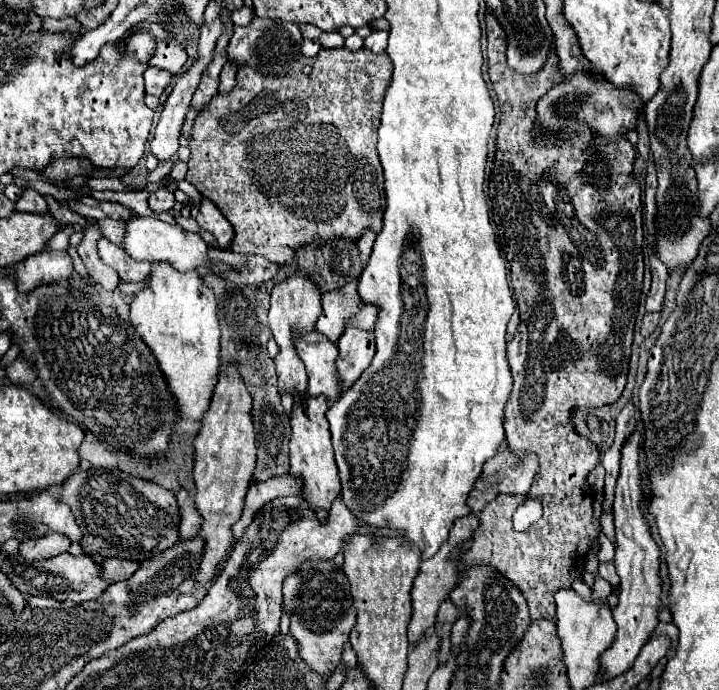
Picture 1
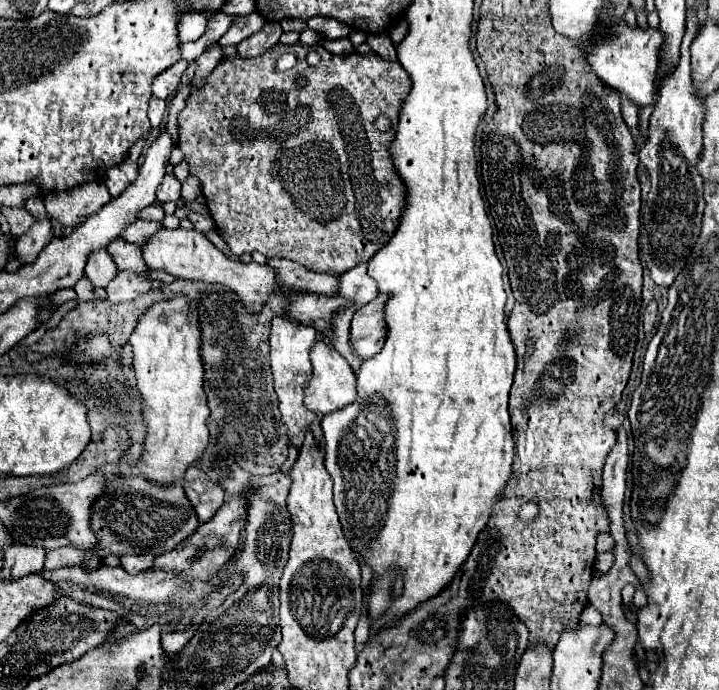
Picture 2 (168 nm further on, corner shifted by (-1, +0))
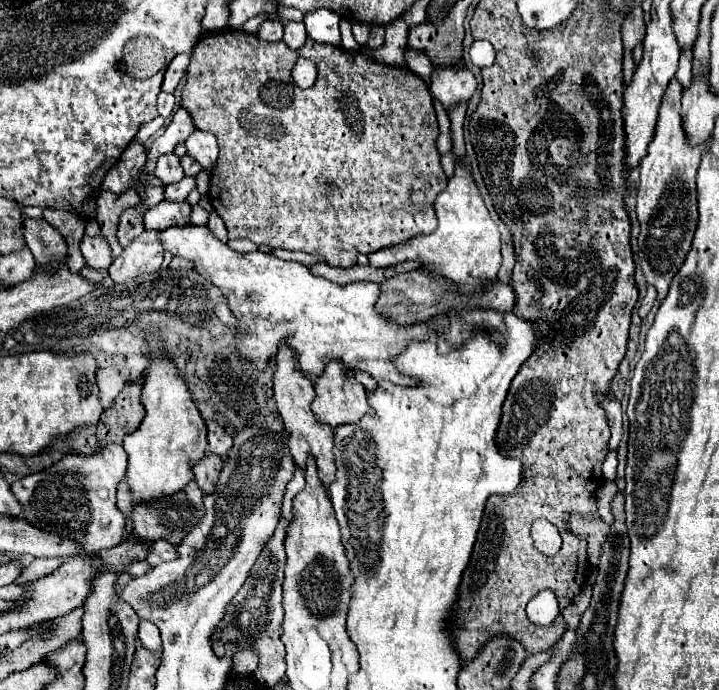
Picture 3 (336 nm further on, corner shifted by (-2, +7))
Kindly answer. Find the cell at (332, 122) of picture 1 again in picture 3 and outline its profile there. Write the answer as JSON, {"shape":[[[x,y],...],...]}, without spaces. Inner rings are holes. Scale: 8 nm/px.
{"shape":[[[227,30],[227,32],[217,32],[217,34],[211,32],[197,44],[197,48],[193,52],[191,64],[187,68],[187,82],[181,92],[181,108],[185,108],[189,112],[193,126],[197,130],[211,132],[219,140],[219,158],[211,172],[209,196],[213,200],[209,200],[209,202],[213,204],[217,214],[223,218],[227,232],[229,232],[229,240],[245,238],[245,240],[255,242],[257,246],[317,254],[329,266],[355,266],[359,254],[371,254],[383,246],[391,246],[391,244],[409,240],[411,236],[417,236],[419,232],[435,230],[437,216],[433,210],[433,202],[435,202],[435,196],[439,192],[443,192],[443,188],[447,184],[447,176],[439,164],[439,150],[435,154],[437,136],[439,136],[437,116],[435,116],[431,94],[427,92],[425,80],[405,66],[387,66],[383,62],[373,60],[371,56],[367,56],[363,52],[347,52],[339,46],[321,44],[311,38],[307,38],[307,42],[301,48],[293,50],[283,40],[281,42],[263,42],[257,36],[243,34],[239,30]],[[299,56],[309,58],[317,64],[317,82],[307,90],[297,88],[291,80],[291,68]]]}

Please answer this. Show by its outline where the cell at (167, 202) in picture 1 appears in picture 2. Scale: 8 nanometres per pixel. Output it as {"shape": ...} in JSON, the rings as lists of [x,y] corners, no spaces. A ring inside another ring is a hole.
{"shape":[[[166,175],[162,179],[162,183],[158,185],[158,191],[156,191],[156,197],[160,203],[166,203],[166,201],[178,201],[180,199],[180,187],[182,183],[174,177],[174,175]]]}

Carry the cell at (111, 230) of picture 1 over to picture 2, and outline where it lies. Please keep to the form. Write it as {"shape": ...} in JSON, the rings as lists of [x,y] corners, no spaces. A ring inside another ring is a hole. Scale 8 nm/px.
{"shape":[[[134,221],[132,225],[128,225],[124,231],[122,231],[122,239],[134,243],[134,245],[142,245],[146,243],[146,239],[150,239],[150,235],[154,235],[154,231],[160,231],[164,225],[162,223],[156,223],[156,221]]]}

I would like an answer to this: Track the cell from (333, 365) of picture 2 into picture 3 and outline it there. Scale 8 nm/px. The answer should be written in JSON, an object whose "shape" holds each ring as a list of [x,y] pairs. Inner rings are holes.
{"shape":[[[331,360],[325,364],[325,370],[321,372],[321,376],[315,378],[315,400],[311,404],[313,414],[323,420],[325,424],[329,424],[331,428],[339,426],[339,424],[347,424],[347,422],[355,422],[365,414],[371,414],[371,406],[367,402],[367,394],[365,388],[361,384],[351,384],[351,376],[347,376],[347,366],[339,360]]]}

